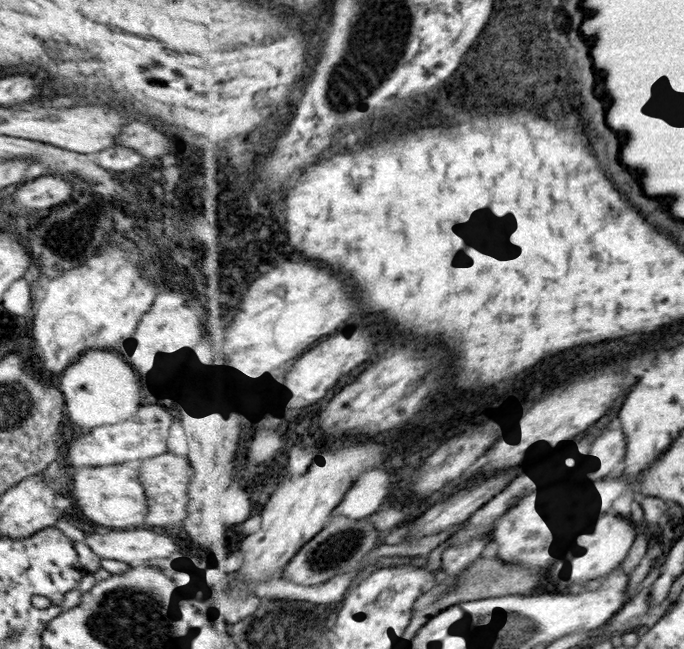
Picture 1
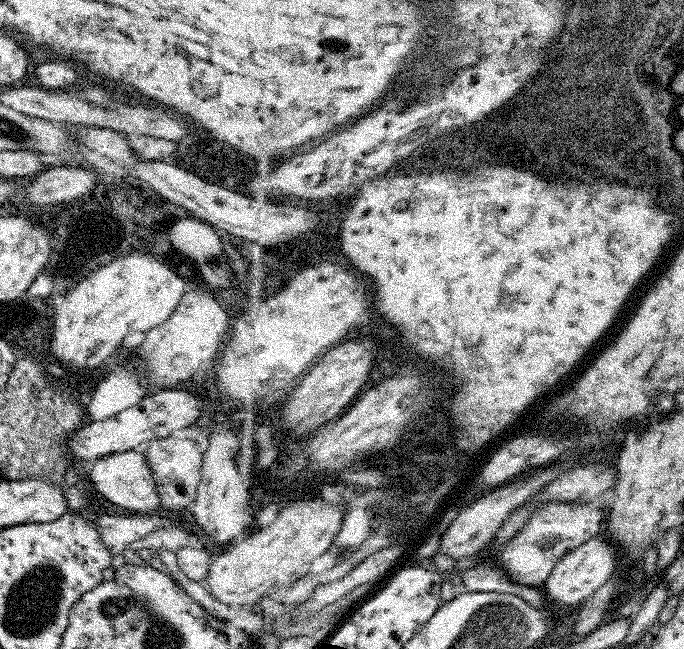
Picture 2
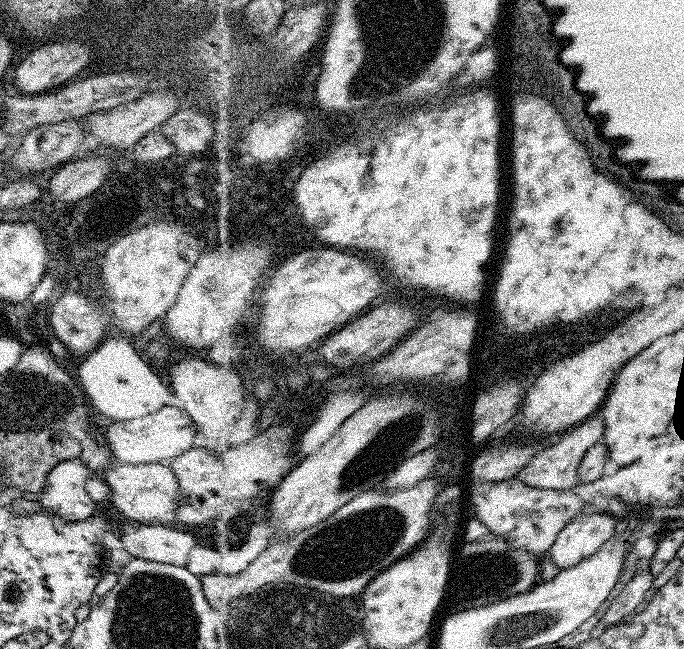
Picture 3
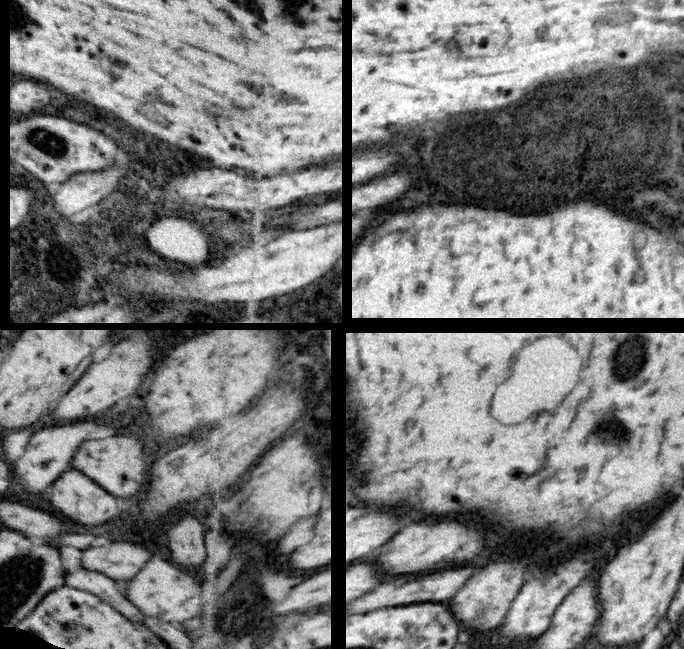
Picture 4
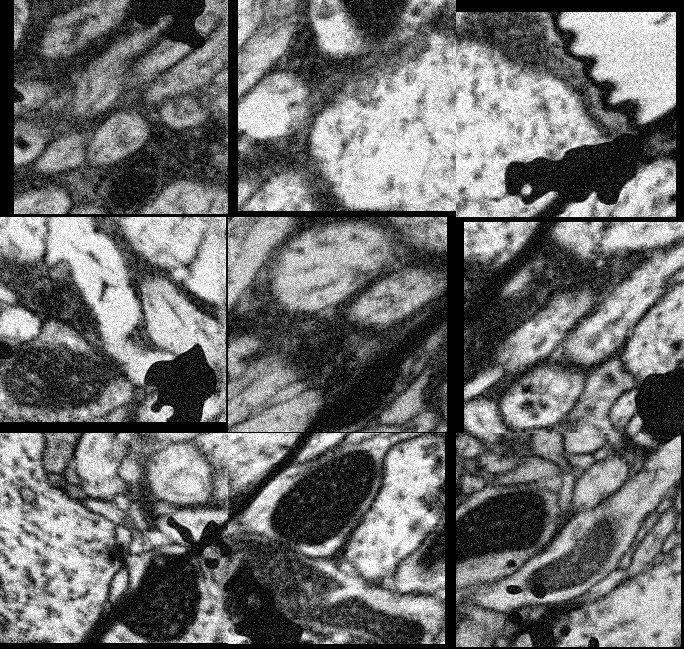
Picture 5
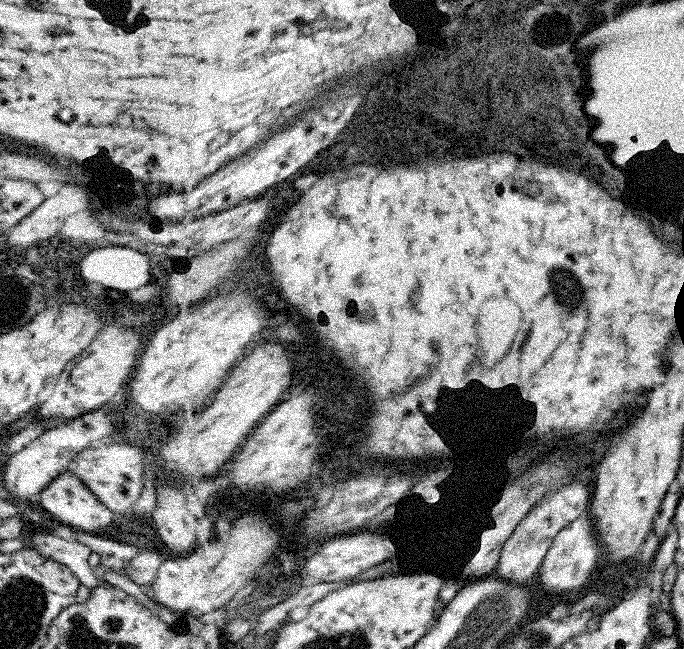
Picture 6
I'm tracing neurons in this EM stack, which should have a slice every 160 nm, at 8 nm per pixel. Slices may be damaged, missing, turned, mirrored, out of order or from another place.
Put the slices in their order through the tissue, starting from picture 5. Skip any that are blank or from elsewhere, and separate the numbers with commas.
5, 3, 1, 2, 6, 4

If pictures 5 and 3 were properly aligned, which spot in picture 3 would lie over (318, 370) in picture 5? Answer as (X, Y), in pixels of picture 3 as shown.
(323, 387)

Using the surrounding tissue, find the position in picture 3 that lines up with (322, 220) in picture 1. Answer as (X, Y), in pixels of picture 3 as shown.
(333, 217)

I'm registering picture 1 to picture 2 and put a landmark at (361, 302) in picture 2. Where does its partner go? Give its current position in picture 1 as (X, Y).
(322, 314)

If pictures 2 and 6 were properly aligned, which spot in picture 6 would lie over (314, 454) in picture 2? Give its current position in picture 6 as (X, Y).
(260, 440)

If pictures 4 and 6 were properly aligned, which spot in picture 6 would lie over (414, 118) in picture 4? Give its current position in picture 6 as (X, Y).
(332, 103)

